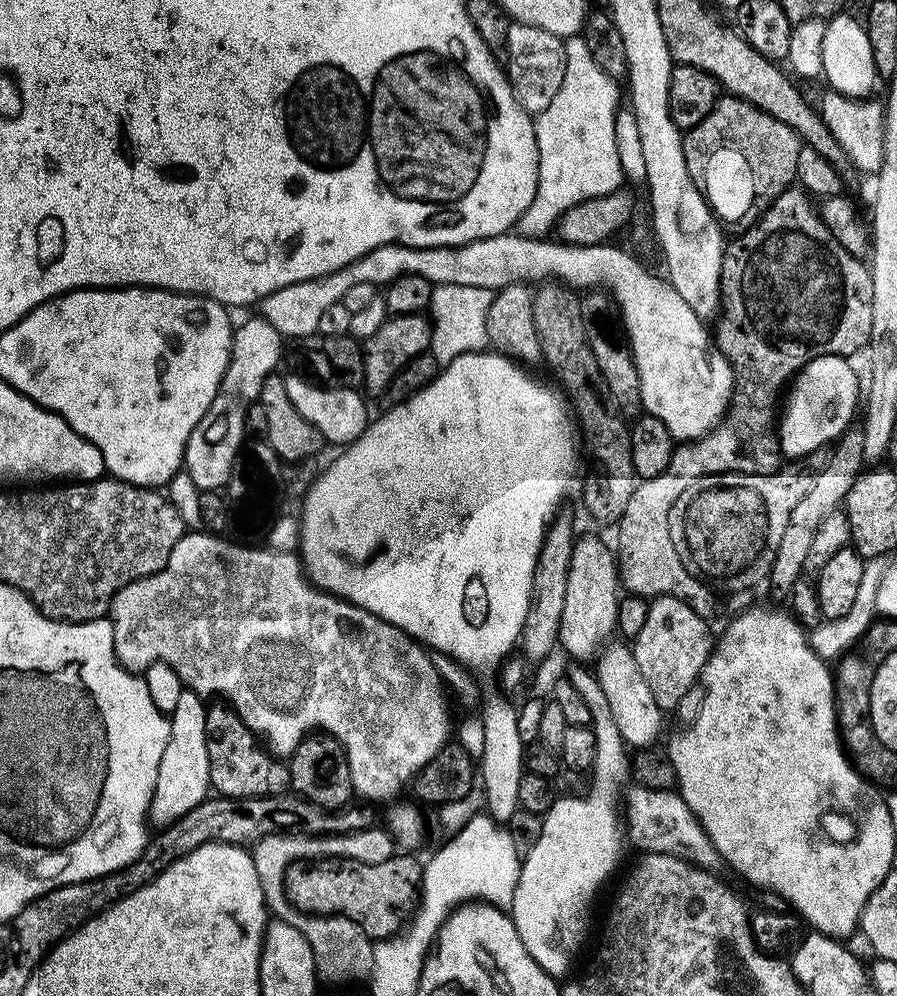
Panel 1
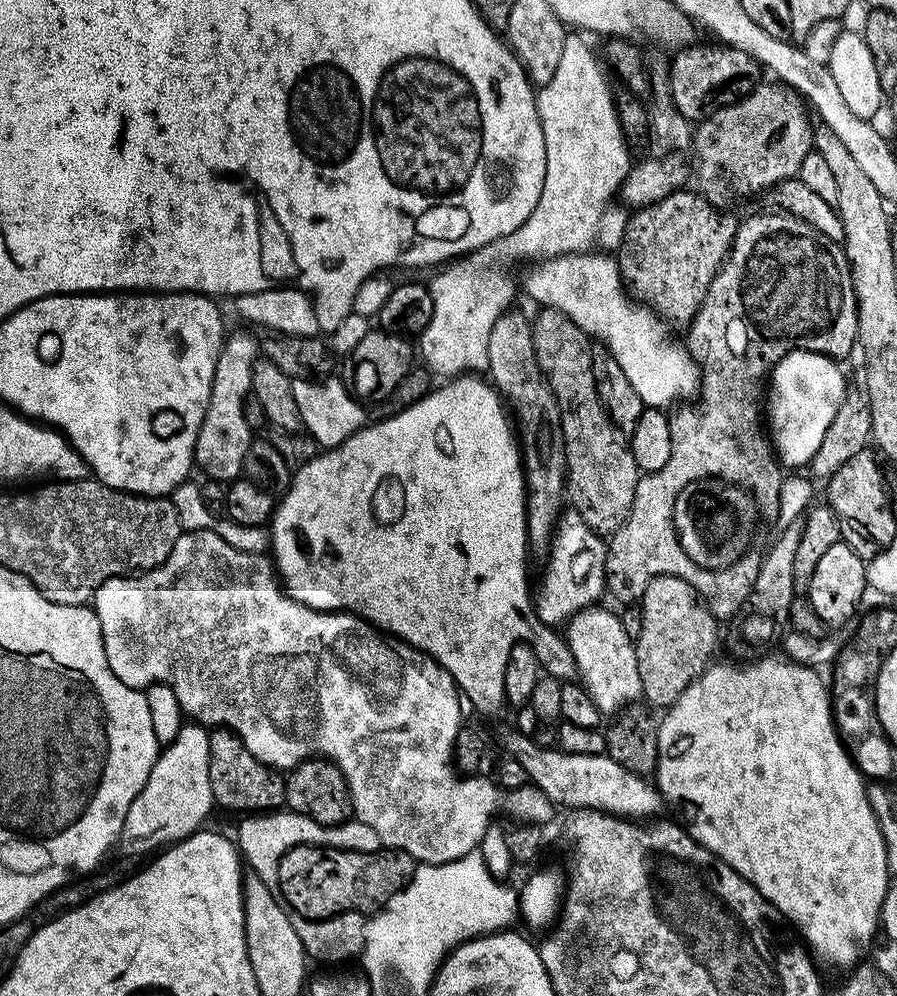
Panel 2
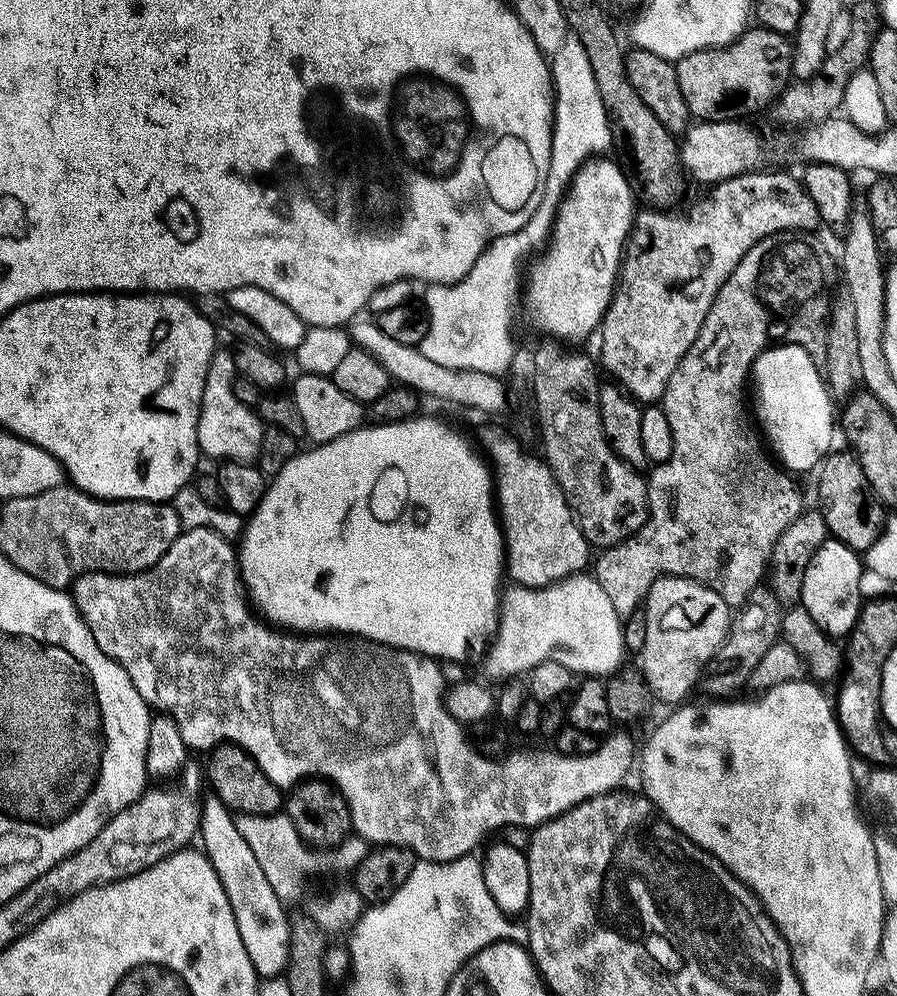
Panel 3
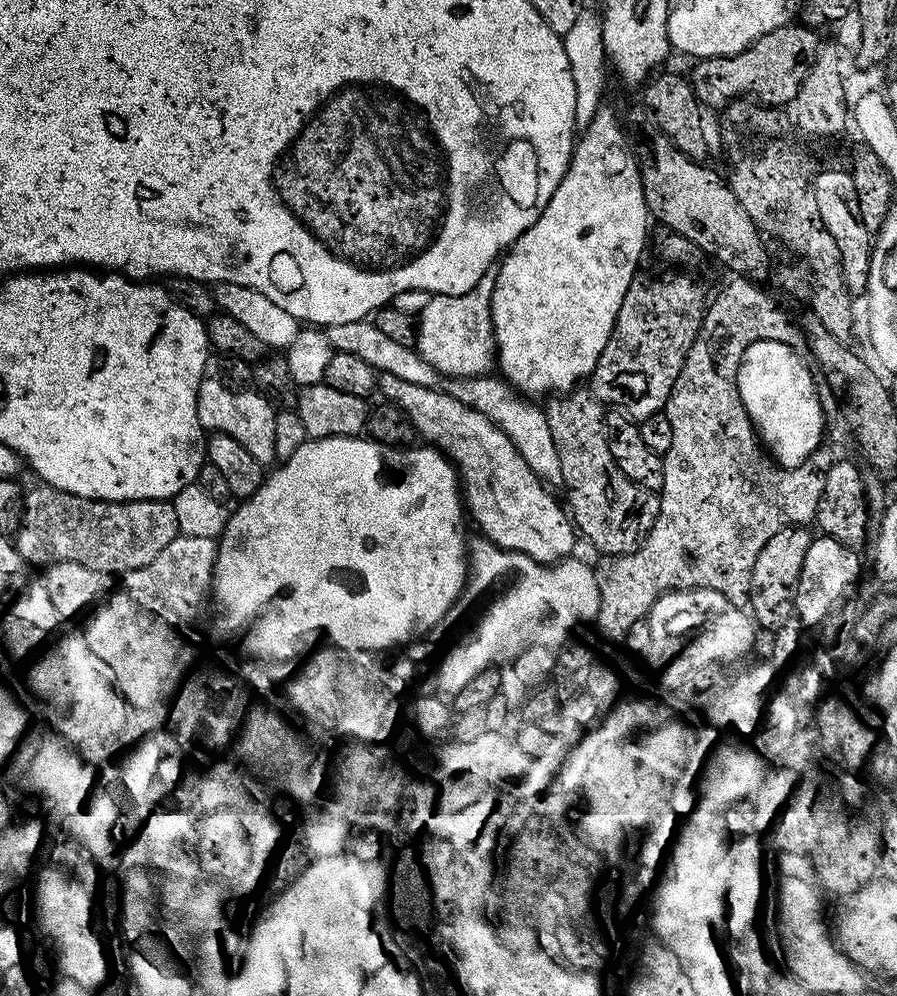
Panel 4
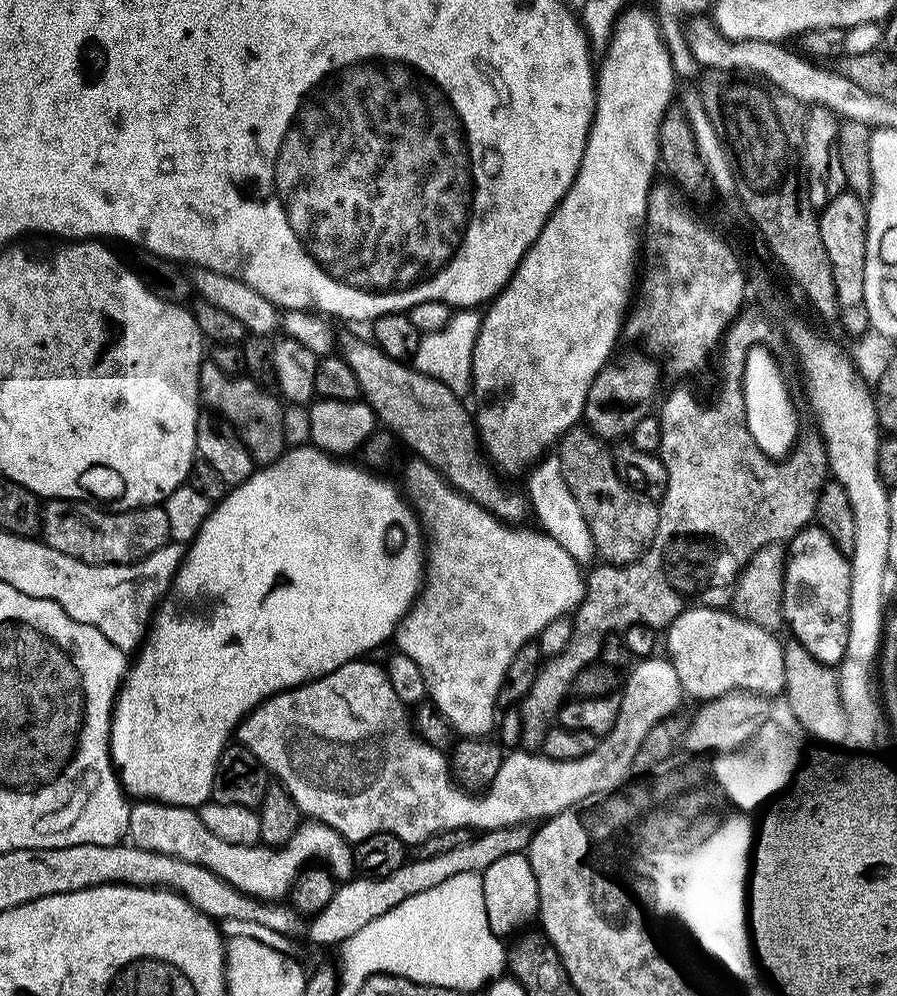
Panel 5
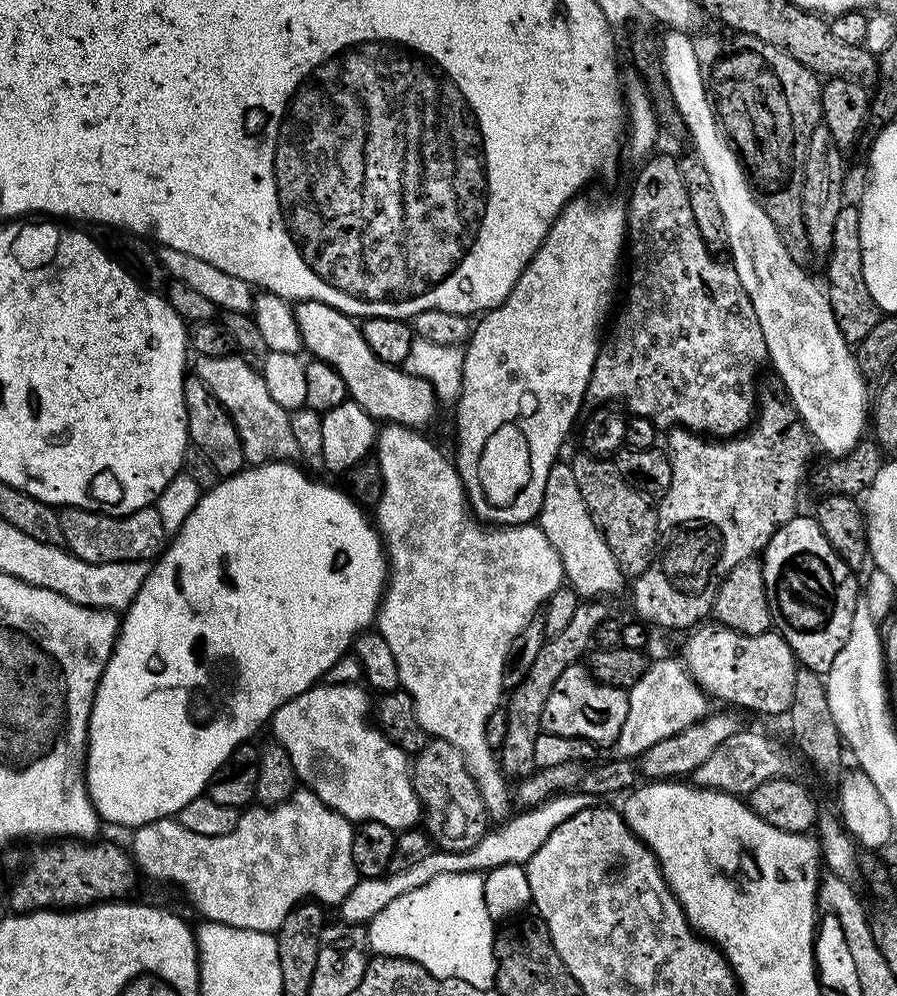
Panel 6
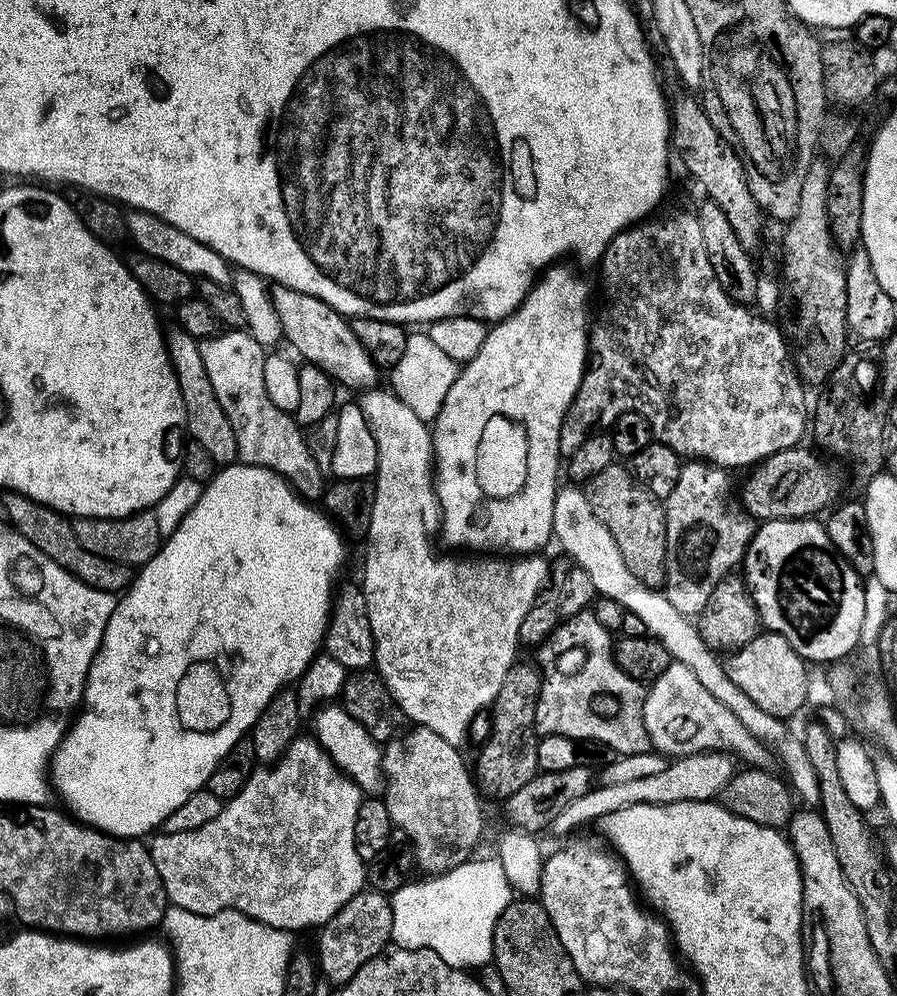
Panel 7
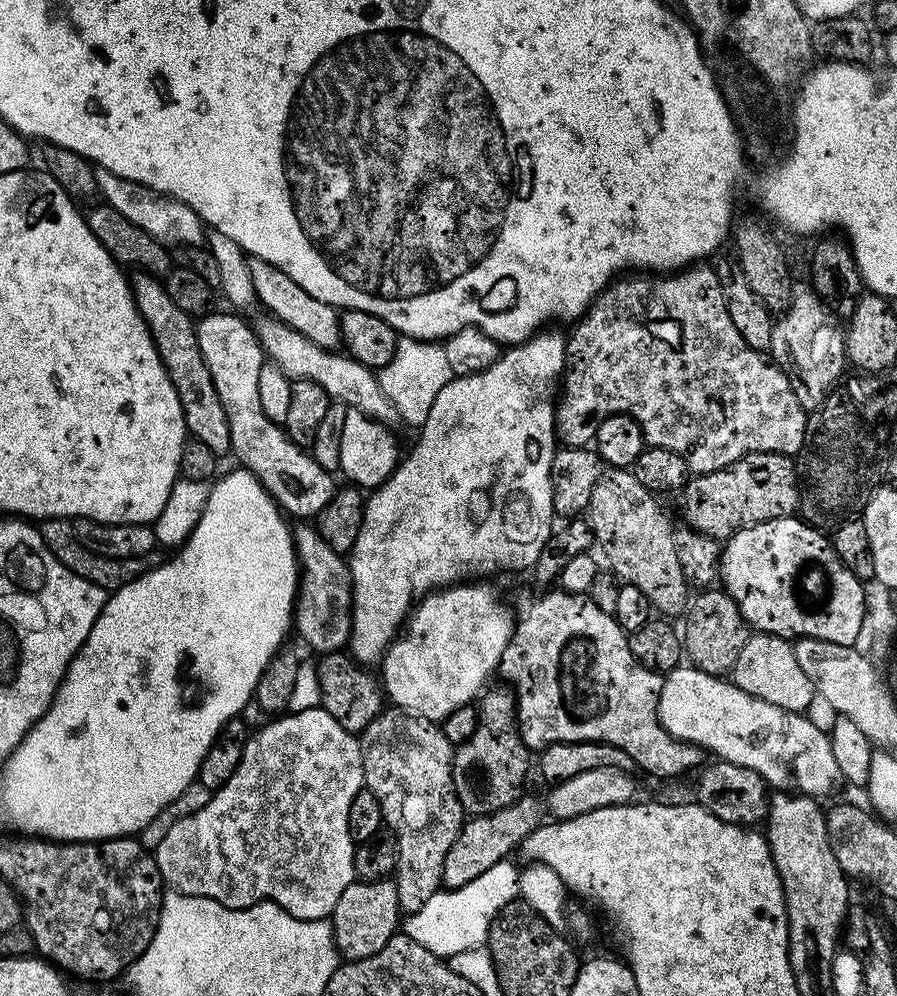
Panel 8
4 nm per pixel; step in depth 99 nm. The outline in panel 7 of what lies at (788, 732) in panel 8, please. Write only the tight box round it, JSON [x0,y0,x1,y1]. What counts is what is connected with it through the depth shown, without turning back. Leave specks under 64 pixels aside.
[644,662,769,766]

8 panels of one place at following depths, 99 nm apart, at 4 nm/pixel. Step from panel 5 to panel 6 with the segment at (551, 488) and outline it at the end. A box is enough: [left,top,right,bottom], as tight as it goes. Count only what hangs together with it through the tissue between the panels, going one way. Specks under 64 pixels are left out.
[538,462,626,598]

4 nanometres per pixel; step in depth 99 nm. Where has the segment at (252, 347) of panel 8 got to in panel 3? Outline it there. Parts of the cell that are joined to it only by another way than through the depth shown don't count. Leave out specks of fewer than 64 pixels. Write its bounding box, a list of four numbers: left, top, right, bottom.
[198,354,266,464]

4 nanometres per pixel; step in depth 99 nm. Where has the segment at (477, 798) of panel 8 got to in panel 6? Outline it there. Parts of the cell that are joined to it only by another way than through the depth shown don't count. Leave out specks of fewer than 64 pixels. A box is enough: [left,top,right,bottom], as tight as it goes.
[498,602,608,778]

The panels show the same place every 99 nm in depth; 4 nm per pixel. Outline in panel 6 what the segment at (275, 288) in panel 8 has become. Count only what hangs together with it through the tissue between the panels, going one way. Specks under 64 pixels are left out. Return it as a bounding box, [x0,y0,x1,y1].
[294,300,438,430]

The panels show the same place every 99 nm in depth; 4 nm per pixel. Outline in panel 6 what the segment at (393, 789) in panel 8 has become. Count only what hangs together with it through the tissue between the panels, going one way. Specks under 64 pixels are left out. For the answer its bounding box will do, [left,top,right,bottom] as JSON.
[412,739,490,852]

